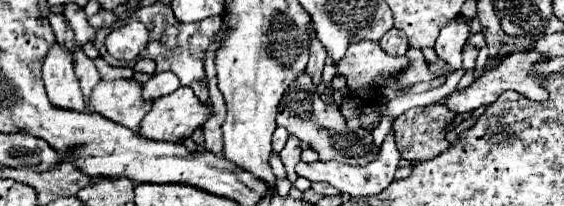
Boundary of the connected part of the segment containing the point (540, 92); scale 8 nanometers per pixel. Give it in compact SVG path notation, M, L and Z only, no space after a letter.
M538 51L512 53L512 55L508 55L508 57L502 61L502 65L496 67L494 71L484 71L484 75L482 75L478 81L474 81L468 89L450 93L450 95L446 97L446 103L444 103L444 105L446 105L448 109L452 109L454 113L466 113L466 111L474 111L474 109L478 109L478 107L482 107L482 105L494 103L504 91L518 91L518 93L522 93L522 95L528 97L528 99L546 101L548 93L546 93L546 89L544 89L542 83L546 81L548 75L530 75L532 67L534 67L536 63L546 61L546 59L548 59L548 57L542 57Z

